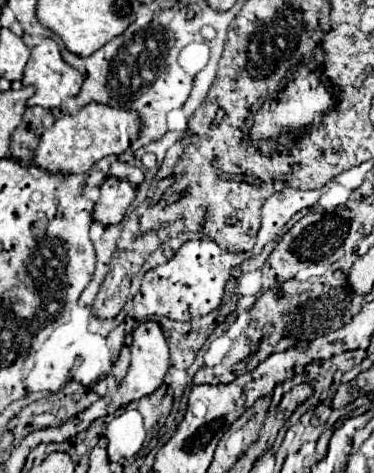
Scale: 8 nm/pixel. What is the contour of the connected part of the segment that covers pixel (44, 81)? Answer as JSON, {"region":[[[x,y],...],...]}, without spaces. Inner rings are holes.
{"region":[[[42,39],[34,49],[32,49],[32,55],[24,67],[24,75],[22,75],[22,85],[28,87],[32,85],[36,89],[36,93],[28,99],[28,105],[34,107],[34,105],[40,105],[40,107],[46,107],[46,109],[54,109],[54,107],[60,107],[62,99],[64,97],[74,97],[78,95],[80,87],[82,87],[82,75],[78,71],[74,71],[74,67],[70,67],[62,55],[60,55],[60,49],[56,45],[54,39]]]}

